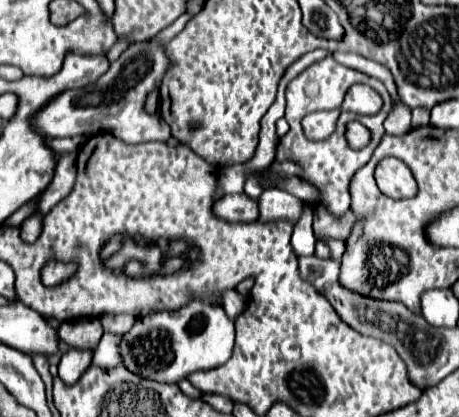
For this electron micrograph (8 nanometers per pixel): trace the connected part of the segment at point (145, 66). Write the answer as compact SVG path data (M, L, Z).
M153 40L131 42L129 48L115 62L109 64L105 76L99 76L85 88L63 92L53 102L49 102L33 118L35 130L47 138L71 138L85 136L103 128L105 132L113 132L113 136L125 140L127 144L151 140L165 142L171 138L171 128L159 114L147 113L145 98L161 86L161 80L169 66L171 62L165 56L165 46Z

